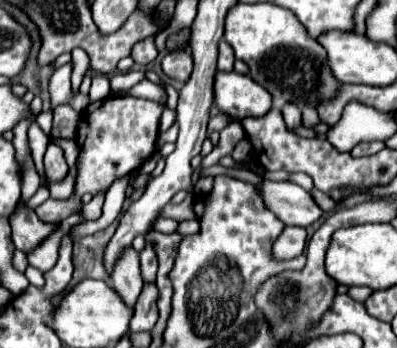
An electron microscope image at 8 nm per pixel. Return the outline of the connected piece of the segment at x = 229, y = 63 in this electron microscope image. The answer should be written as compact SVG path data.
M221 40L221 44L219 44L219 62L217 62L217 68L219 68L221 72L229 72L229 70L233 70L233 62L235 62L233 48L231 48L225 40Z

